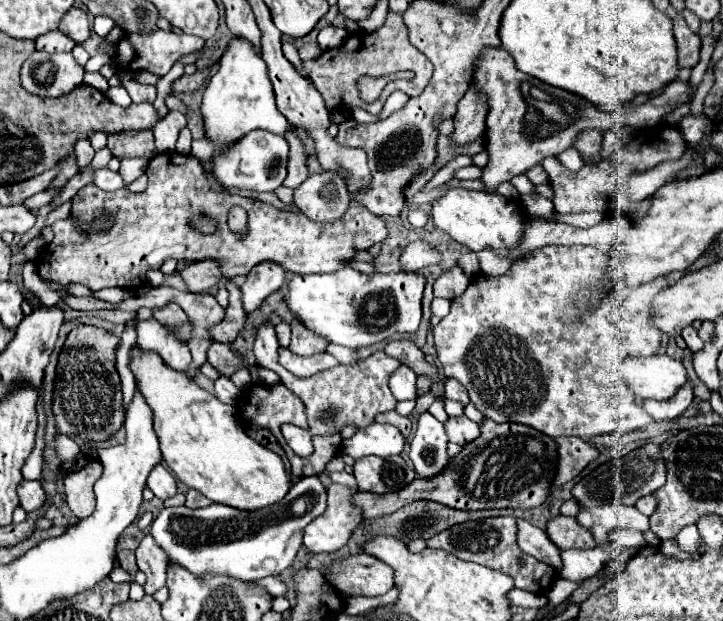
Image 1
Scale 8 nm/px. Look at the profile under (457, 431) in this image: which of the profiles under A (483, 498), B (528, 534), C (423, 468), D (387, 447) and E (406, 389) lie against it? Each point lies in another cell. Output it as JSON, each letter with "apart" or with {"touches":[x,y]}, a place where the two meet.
{"A":{"touches":[476,437]},"B":"apart","C":{"touches":[446,433]},"D":"apart","E":"apart"}

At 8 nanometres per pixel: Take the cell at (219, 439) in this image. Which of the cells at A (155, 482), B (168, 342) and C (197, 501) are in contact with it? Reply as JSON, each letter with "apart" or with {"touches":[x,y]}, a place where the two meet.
{"A":{"touches":[170,471]},"B":{"touches":[160,358]},"C":{"touches":[202,494]}}

